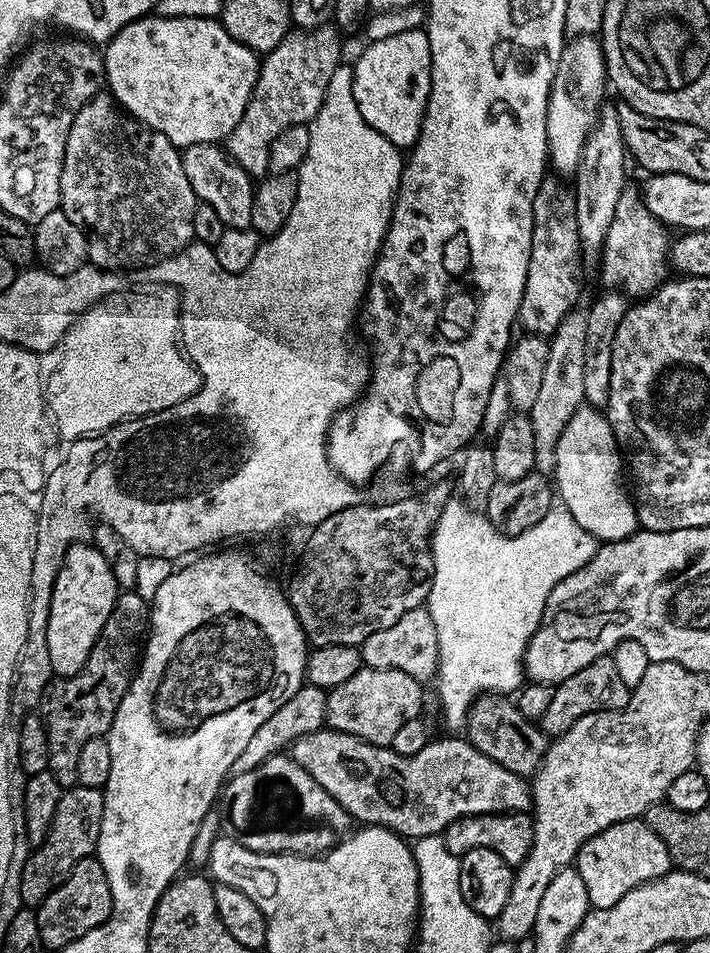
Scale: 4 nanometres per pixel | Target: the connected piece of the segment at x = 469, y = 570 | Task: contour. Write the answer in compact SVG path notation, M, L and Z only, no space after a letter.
M453 498L445 504L436 523L436 529L432 531L432 584L426 601L426 607L430 618L434 618L434 626L438 630L440 708L444 711L445 722L452 727L449 729L460 730L467 725L468 711L472 709L472 701L476 697L485 694L512 694L525 683L524 651L528 645L529 638L536 633L536 627L540 625L540 619L546 606L546 598L550 598L550 590L554 590L554 586L558 586L558 582L562 582L562 578L566 578L570 574L574 574L574 570L586 566L586 562L590 562L590 558L594 558L597 547L598 541L596 537L591 536L586 530L582 530L582 526L578 526L578 522L574 522L574 514L570 514L570 510L566 510L563 506L553 506L546 514L546 518L542 518L542 522L530 526L530 530L522 530L522 534L518 534L517 536L503 536L488 521L483 511L468 507L459 498Z

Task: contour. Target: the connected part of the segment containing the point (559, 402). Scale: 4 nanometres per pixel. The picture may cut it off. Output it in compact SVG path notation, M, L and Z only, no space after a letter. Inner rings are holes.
M573 310L569 312L568 317L560 323L548 345L542 387L540 387L538 398L534 401L530 413L534 426L535 471L541 474L551 473L556 457L558 438L562 438L562 430L566 430L566 422L570 422L572 415L585 403L582 372L586 370L587 322L587 311Z

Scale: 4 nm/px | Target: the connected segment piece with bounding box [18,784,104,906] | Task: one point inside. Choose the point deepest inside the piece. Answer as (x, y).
(73, 835)

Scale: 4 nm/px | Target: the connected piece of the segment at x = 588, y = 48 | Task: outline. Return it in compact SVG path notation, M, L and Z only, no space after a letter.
M573 36L565 43L558 70L550 86L546 134L551 167L561 172L561 177L571 177L580 165L582 146L602 107L608 68L604 65L604 46L596 36Z

